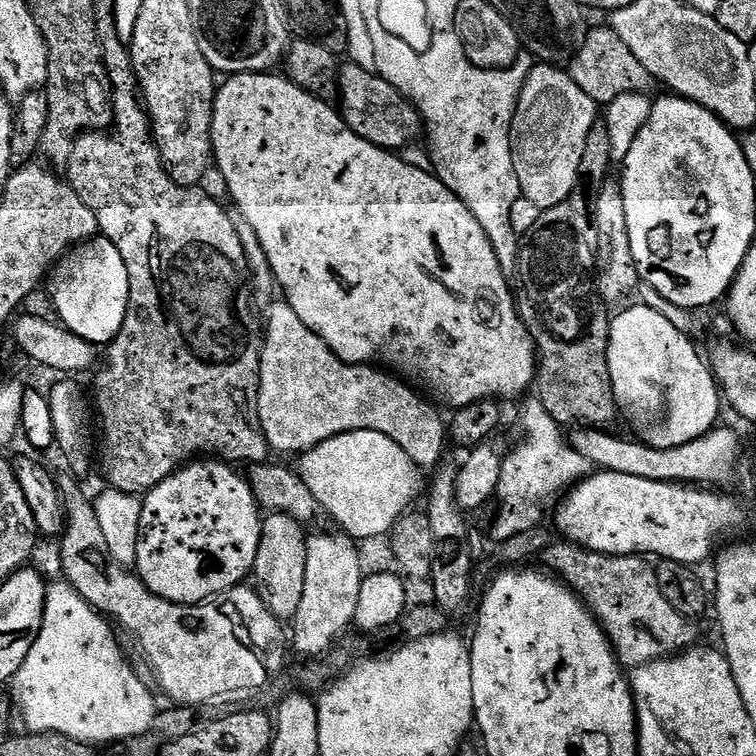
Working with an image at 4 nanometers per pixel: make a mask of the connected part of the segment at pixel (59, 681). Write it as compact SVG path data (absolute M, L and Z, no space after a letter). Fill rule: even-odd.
M67 582L49 583L44 598L44 621L38 638L26 661L13 677L12 687L20 704L25 729L32 732L56 732L84 743L111 745L111 740L124 742L151 729L158 715L152 701L153 689L136 676L135 667L120 653L120 644L112 633L113 625L85 602Z

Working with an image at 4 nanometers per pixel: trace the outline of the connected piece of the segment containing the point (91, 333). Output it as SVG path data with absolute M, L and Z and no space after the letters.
M103 238L85 240L64 253L51 273L52 301L60 315L60 324L93 346L107 346L122 330L128 309L130 278L118 246Z

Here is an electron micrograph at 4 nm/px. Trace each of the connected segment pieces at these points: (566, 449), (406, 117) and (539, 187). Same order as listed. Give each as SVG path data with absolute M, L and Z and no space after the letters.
M537 396L525 397L520 408L520 426L523 430L524 440L507 456L503 457L501 477L498 478L498 490L495 494L498 508L494 522L490 528L491 543L495 545L501 544L505 540L512 538L515 534L520 534L525 530L539 527L544 514L544 508L552 496L559 497L568 489L575 487L585 477L592 474L594 465L588 458L583 458L582 454L578 454L568 443L562 438L561 425L550 417L549 411L543 406L541 400Z
M348 62L338 72L338 111L344 117L346 126L354 130L366 142L379 148L401 150L422 136L420 111L407 100L390 82L386 82L380 73L362 70L362 66Z
M537 63L526 78L510 126L510 150L520 194L536 210L558 206L580 181L578 166L586 138L598 123L598 105L577 86L563 67Z

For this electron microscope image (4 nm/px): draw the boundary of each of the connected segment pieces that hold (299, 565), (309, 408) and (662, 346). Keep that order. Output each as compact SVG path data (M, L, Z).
M282 512L265 515L260 525L258 554L254 558L252 576L262 602L281 622L291 621L302 603L302 589L306 586L308 537L305 525Z
M279 303L269 310L266 327L263 329L264 349L260 359L260 389L256 403L260 428L266 434L269 449L273 453L303 454L338 434L374 430L378 434L386 434L386 438L394 438L394 442L398 442L398 446L406 450L408 457L420 469L435 469L445 459L444 444L446 445L446 420L436 413L437 405L425 399L415 387L409 386L403 379L379 367L348 364L338 358L334 350L330 350L330 346L326 346L326 342L322 342L322 338L318 338L318 334L309 330L306 322L302 322L302 318L294 314L288 303Z
M635 306L636 308L628 308L625 312L620 312L611 317L610 327L608 330L608 365L610 366L610 378L612 379L612 389L614 390L614 398L616 406L621 417L628 416L628 420L632 423L635 435L641 444L648 444L651 448L677 448L683 444L690 443L700 436L705 436L717 427L720 416L720 408L722 409L722 397L719 388L716 387L716 380L712 377L712 371L708 369L705 357L696 353L694 345L688 341L689 337L685 333L679 332L670 322L666 322L666 318L662 314L658 314L658 310L650 310L643 306Z

